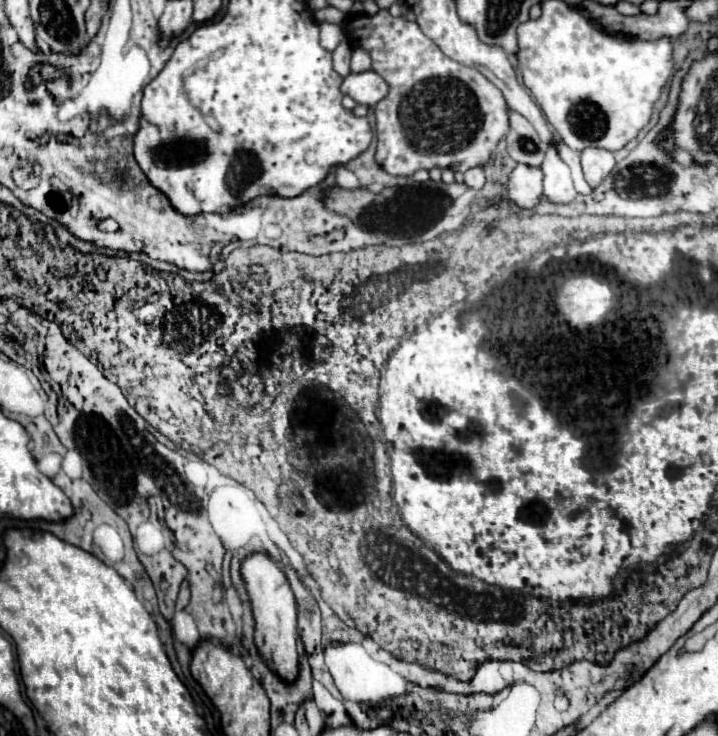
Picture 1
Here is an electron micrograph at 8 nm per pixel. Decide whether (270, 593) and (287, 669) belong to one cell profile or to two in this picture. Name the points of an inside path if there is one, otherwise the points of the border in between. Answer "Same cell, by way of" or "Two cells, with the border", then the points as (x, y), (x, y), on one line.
Same cell, by way of (285, 623)

